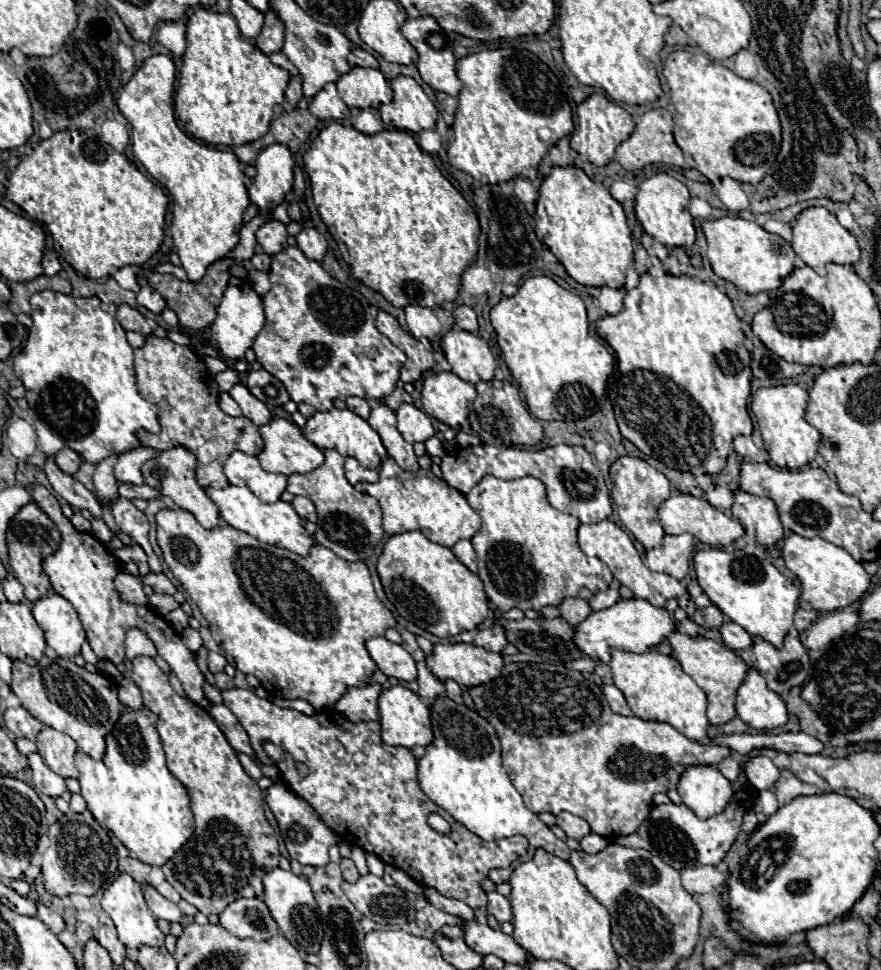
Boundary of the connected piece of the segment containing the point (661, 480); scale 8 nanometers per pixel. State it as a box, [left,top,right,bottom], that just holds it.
[610,456,670,548]

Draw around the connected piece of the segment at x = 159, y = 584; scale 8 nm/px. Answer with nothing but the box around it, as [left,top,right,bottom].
[138,573,176,595]

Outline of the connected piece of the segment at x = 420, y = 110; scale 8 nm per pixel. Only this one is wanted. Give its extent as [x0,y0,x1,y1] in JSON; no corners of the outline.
[380,76,438,134]

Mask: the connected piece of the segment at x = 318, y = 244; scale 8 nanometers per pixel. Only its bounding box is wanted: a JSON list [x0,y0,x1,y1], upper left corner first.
[296,228,328,262]

